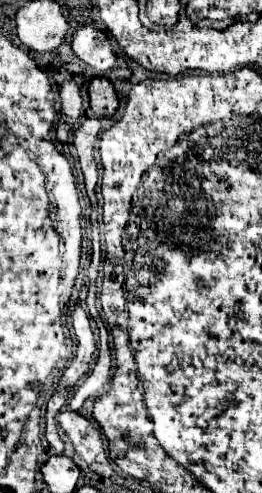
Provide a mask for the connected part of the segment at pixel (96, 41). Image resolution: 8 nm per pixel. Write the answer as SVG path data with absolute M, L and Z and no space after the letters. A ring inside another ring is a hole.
M80 26L72 34L70 44L74 54L96 72L106 72L116 64L116 56L112 52L110 40L106 38L104 32L96 30L94 26Z

